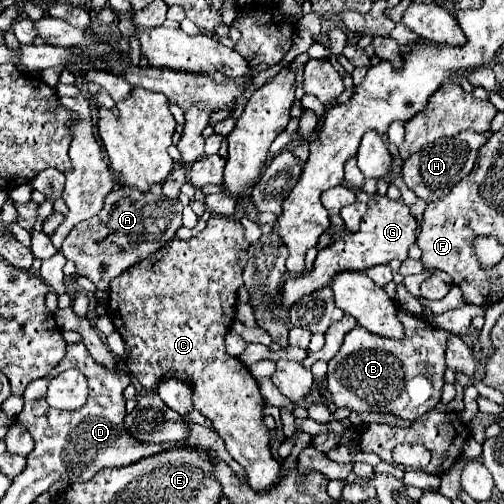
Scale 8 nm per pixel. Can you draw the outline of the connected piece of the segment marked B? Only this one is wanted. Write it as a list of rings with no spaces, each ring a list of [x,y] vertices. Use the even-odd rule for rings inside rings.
[[[398,310],[398,320],[404,324],[404,338],[394,340],[394,338],[384,338],[384,336],[374,336],[362,326],[352,328],[338,354],[328,362],[328,390],[332,392],[332,400],[338,408],[348,408],[352,412],[388,412],[398,418],[406,420],[416,420],[422,414],[430,412],[438,402],[444,386],[444,352],[446,352],[446,342],[450,338],[450,332],[438,330],[426,320],[412,316],[404,310]]]

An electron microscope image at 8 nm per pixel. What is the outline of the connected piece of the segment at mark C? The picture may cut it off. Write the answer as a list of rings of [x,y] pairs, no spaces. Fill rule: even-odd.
[[[218,214],[212,216],[198,236],[188,240],[172,238],[162,250],[150,254],[150,258],[144,258],[114,278],[108,290],[108,316],[124,338],[128,372],[132,372],[146,390],[156,390],[164,378],[178,378],[190,384],[196,410],[210,418],[230,456],[246,470],[250,486],[260,492],[272,488],[280,480],[280,464],[272,458],[268,446],[270,430],[262,422],[264,398],[248,368],[224,348],[224,336],[234,322],[236,298],[242,286],[242,268],[238,266],[238,260],[248,246],[250,244],[244,240],[244,228],[238,220]]]

